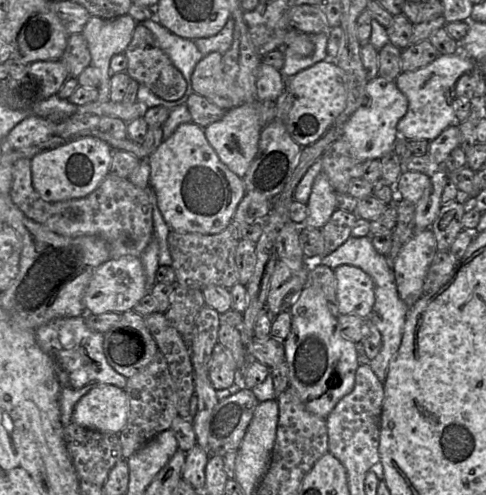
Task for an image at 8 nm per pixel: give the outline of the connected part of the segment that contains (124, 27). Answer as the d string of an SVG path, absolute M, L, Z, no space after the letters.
M129 14L113 19L91 16L86 22L81 34L90 52L90 66L98 74L98 98L94 102L78 106L75 113L95 114L99 104L110 101L110 60L115 54L125 51L137 23Z

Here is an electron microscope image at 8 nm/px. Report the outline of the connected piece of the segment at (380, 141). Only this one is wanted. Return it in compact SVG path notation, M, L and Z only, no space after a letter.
M377 76L367 82L365 91L365 103L352 114L342 128L342 137L349 142L352 155L361 162L381 159L394 150L398 138L397 124L408 109L408 100L395 81Z

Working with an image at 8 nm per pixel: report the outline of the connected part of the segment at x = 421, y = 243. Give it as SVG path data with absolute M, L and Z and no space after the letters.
M430 228L416 231L398 253L393 272L400 298L413 306L423 296L429 266L437 252Z

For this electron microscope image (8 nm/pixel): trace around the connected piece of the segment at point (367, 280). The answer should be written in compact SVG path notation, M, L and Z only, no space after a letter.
M352 265L336 267L334 275L340 314L368 318L375 300L372 278L362 269Z

